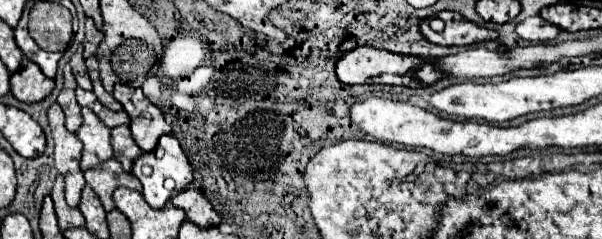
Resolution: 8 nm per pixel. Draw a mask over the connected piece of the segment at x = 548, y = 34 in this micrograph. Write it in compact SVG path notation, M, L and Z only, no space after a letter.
M532 16L532 18L526 18L524 22L520 22L516 26L516 34L524 40L532 40L532 42L546 42L546 40L552 40L560 34L560 28L544 18L538 18L538 16Z

